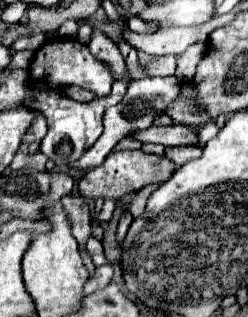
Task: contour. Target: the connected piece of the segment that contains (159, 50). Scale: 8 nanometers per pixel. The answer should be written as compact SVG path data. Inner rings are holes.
M214 18L204 24L200 30L198 28L162 28L154 34L124 34L124 38L138 50L144 50L152 56L164 56L164 54L180 54L186 50L190 44L198 40L206 40L212 28L216 28Z

